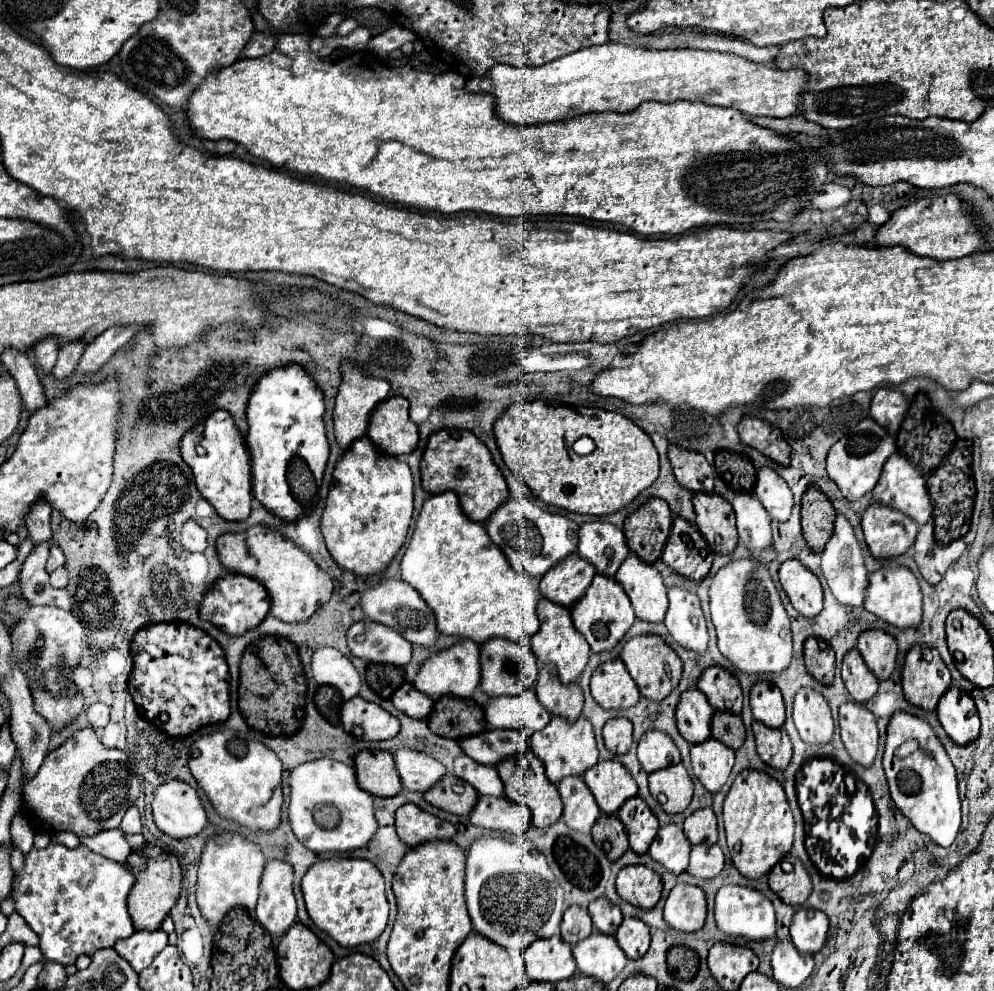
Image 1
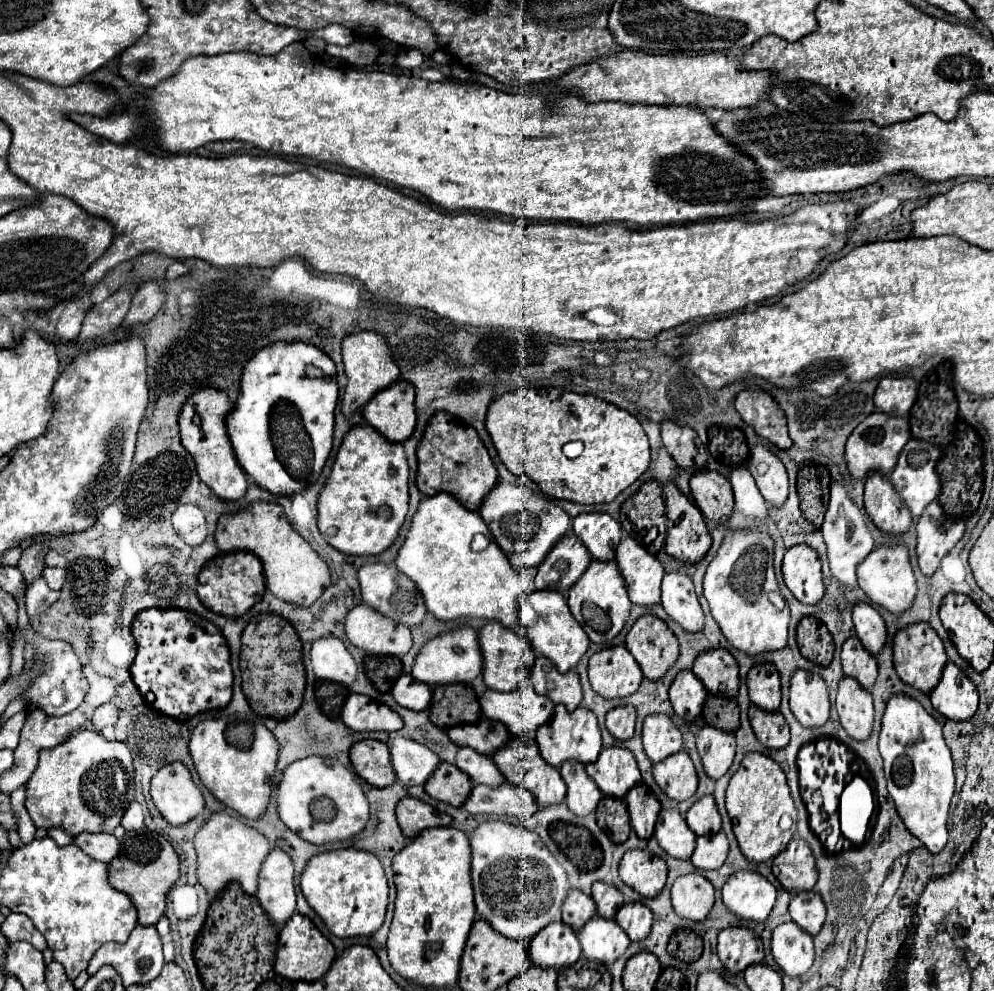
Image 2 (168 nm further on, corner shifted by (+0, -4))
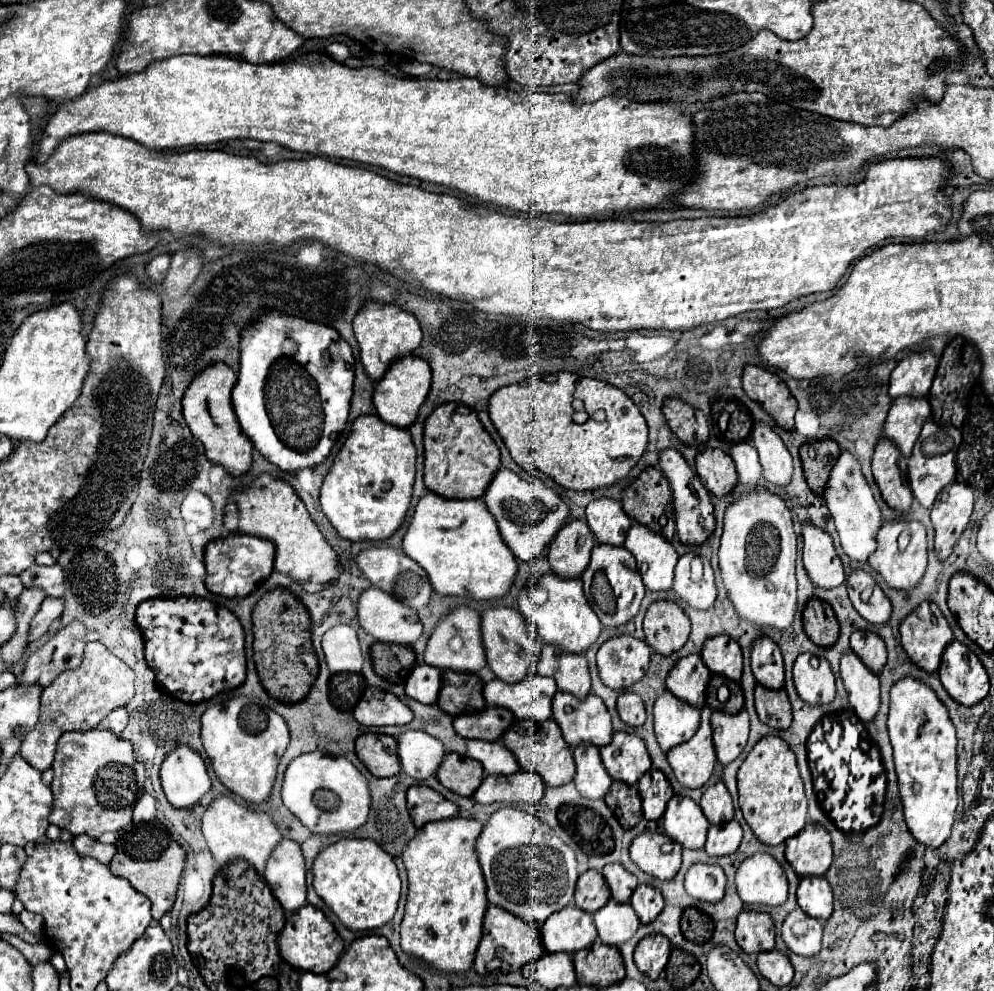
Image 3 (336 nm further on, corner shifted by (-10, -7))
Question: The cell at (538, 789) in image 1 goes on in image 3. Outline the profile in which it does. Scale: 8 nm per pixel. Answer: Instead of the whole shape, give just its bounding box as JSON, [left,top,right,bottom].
[501,719,575,787]

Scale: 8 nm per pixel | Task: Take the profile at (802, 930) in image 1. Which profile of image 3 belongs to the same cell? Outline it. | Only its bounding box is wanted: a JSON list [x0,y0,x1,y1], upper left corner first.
[797,877,833,921]

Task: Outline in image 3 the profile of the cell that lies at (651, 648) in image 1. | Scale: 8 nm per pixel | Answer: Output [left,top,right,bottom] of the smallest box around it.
[643,601,689,657]

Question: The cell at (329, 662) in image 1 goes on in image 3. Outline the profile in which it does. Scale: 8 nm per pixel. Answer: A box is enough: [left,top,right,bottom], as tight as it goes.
[323,625,361,673]

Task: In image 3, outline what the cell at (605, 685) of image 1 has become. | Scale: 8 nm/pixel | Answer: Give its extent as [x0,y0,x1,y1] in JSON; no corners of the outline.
[597,637,651,691]

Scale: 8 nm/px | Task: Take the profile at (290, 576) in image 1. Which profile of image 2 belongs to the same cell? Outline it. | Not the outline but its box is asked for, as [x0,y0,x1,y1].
[215,502,331,606]

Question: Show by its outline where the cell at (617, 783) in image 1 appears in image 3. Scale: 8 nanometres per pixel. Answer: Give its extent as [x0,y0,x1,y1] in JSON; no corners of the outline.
[601,733,651,785]

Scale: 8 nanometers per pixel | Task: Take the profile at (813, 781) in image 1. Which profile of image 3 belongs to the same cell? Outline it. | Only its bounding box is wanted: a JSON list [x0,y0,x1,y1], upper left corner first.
[807,711,884,793]

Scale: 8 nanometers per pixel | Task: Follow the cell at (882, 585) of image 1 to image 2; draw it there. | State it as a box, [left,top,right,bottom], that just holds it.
[857,544,917,612]

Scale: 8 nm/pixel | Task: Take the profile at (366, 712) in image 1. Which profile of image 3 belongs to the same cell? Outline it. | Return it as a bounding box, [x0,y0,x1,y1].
[353,689,413,727]

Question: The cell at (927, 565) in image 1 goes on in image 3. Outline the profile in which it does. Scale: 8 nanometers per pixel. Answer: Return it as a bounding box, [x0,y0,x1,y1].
[931,483,973,561]

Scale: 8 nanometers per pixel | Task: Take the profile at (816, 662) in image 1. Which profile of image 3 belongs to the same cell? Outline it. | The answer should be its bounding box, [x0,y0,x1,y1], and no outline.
[803,599,839,647]

